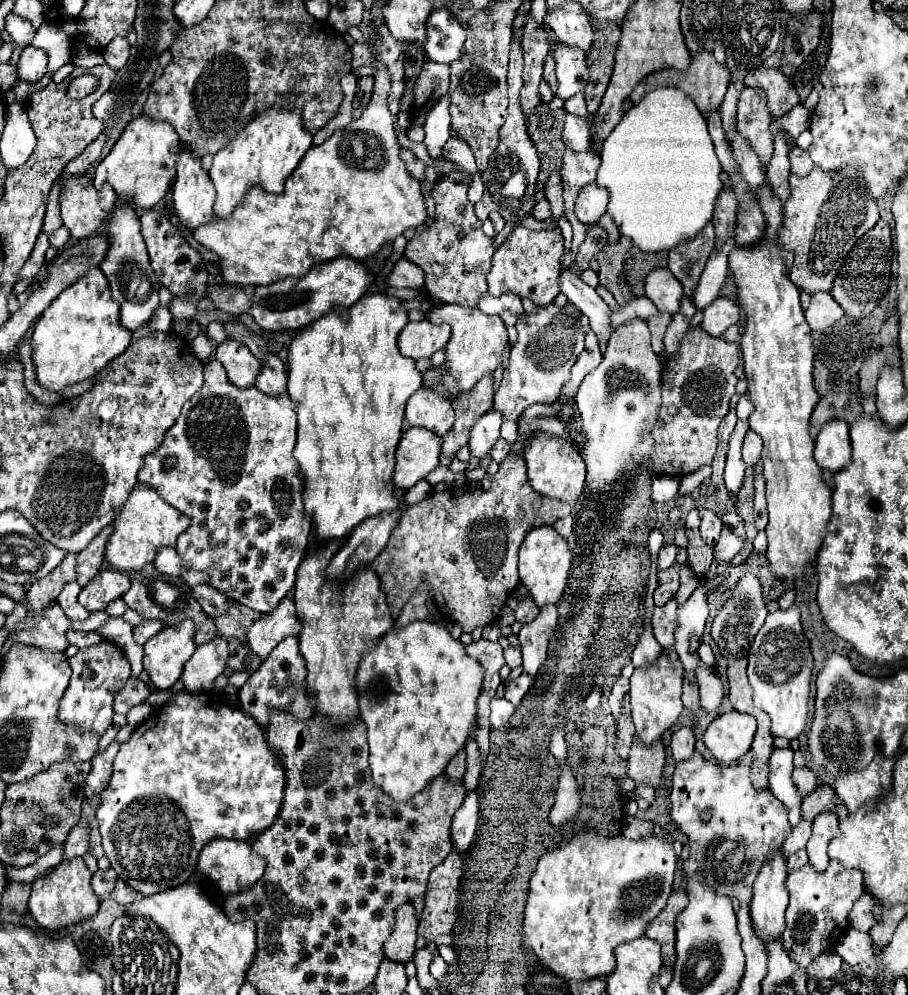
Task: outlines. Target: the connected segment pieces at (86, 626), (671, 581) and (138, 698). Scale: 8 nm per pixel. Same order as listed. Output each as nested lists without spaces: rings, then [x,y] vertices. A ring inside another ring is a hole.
[[[93,612],[87,620],[71,620],[71,628],[73,630],[79,630],[79,632],[89,632],[89,630],[97,630],[105,620],[107,620],[107,612]]]
[[[671,566],[665,572],[657,572],[657,578],[659,578],[659,586],[655,590],[655,606],[665,606],[677,594],[679,572]]]
[[[131,676],[131,678],[127,680],[125,688],[119,690],[119,694],[115,696],[113,710],[115,710],[117,714],[127,714],[135,704],[145,702],[147,696],[149,696],[149,686],[147,686],[143,680]]]

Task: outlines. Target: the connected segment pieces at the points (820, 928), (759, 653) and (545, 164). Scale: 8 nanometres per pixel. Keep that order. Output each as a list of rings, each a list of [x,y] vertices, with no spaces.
[[[831,860],[825,872],[817,872],[811,864],[791,870],[785,882],[791,900],[787,906],[787,926],[781,936],[781,942],[789,956],[801,966],[807,968],[809,962],[821,952],[833,948],[835,940],[847,930],[847,916],[853,904],[865,892],[863,872],[859,868],[845,868],[839,862]]]
[[[797,606],[787,610],[769,612],[763,628],[757,632],[749,650],[747,676],[753,688],[753,704],[771,716],[771,732],[779,738],[799,738],[805,732],[809,716],[809,692],[811,692],[813,656],[809,640],[801,628],[801,614]]]
[[[537,114],[529,116],[527,130],[529,130],[529,136],[531,136],[531,140],[535,142],[535,146],[539,150],[539,160],[541,160],[541,170],[539,170],[537,186],[545,186],[545,182],[547,182],[551,172],[561,172],[561,166],[563,166],[561,128],[563,128],[563,122],[555,122],[551,132],[543,132],[539,128]]]

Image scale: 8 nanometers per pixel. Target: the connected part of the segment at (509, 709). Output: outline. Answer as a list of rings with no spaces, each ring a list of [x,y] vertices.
[[[505,698],[491,700],[491,726],[493,728],[505,726],[513,714],[515,714],[515,706],[511,706],[511,702],[507,702]]]

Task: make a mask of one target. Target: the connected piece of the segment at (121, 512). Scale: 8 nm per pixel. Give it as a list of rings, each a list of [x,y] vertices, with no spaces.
[[[135,484],[131,490],[127,502],[117,510],[113,518],[113,534],[107,540],[105,548],[105,560],[119,572],[139,572],[145,564],[153,562],[155,550],[163,546],[175,546],[175,540],[179,534],[187,530],[191,520],[183,516],[173,506],[167,506],[157,494],[155,488],[145,484]]]

